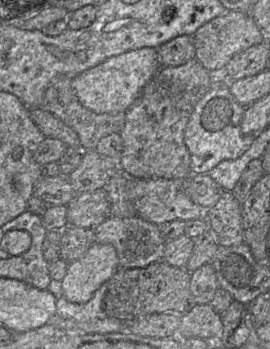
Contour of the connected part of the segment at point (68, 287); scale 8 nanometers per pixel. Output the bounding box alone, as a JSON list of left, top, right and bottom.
[62,243,119,304]

